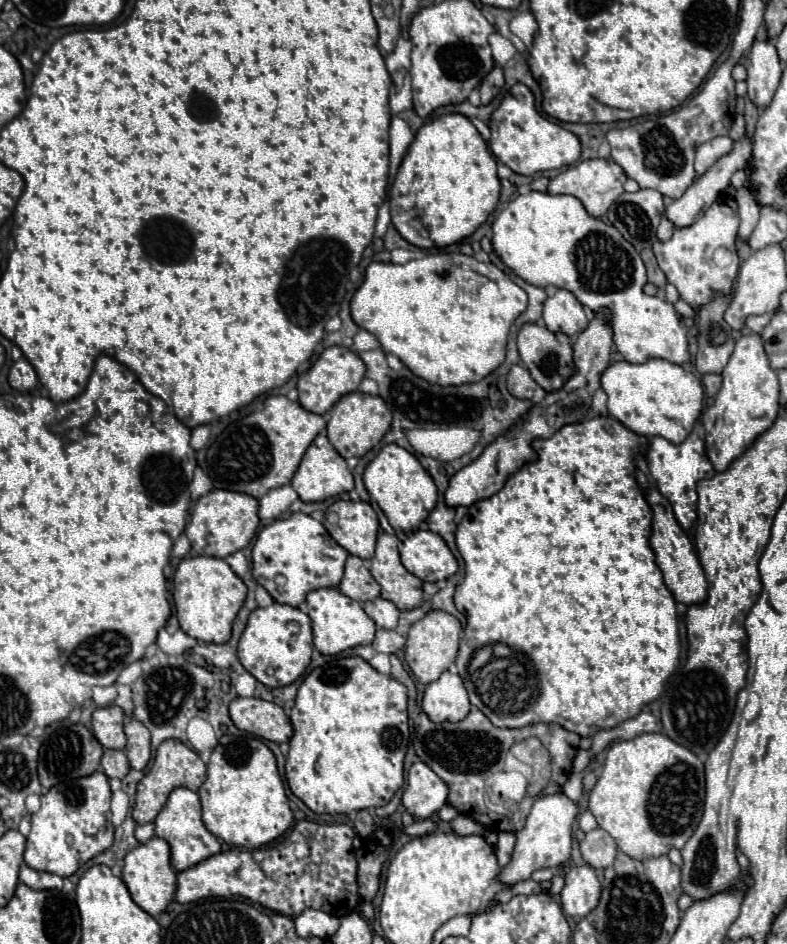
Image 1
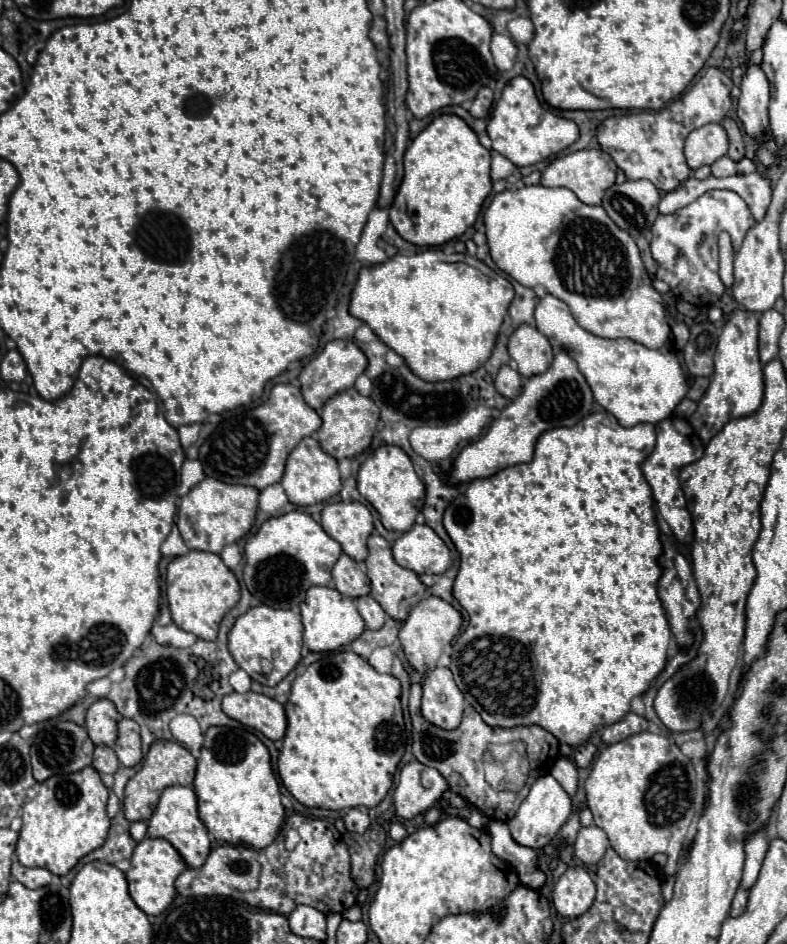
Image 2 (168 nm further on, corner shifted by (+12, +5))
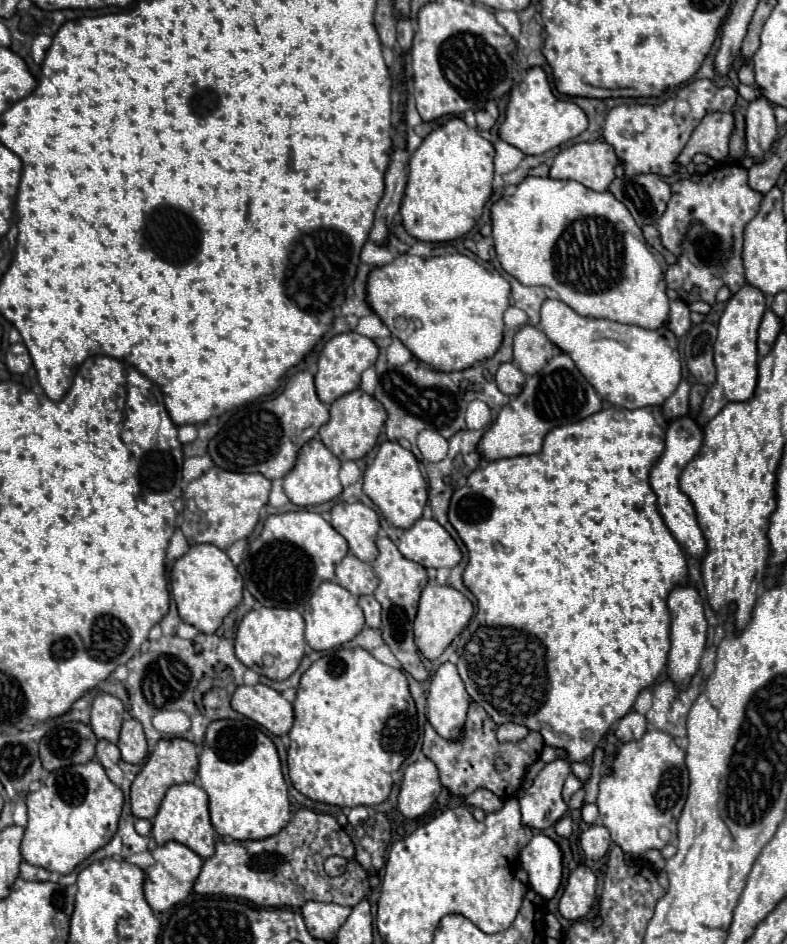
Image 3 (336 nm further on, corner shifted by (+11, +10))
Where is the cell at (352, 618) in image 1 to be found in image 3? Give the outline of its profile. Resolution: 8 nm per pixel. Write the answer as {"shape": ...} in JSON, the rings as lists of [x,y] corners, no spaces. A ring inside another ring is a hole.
{"shape":[[[336,568],[334,581],[322,582],[318,586],[318,590],[312,594],[312,598],[308,600],[308,604],[303,606],[302,618],[304,618],[304,640],[306,644],[312,648],[313,651],[328,651],[330,648],[336,648],[336,646],[342,646],[344,642],[350,642],[354,640],[354,636],[364,628],[364,612],[360,606],[358,606],[358,598],[360,596],[352,596],[346,588],[342,588],[336,580]]]}

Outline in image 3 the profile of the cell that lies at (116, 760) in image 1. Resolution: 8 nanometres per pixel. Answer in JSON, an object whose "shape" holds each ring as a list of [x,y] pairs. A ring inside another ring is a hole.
{"shape":[[[98,740],[96,744],[96,756],[94,756],[104,768],[112,768],[114,764],[120,762],[120,750],[116,744],[108,740]]]}

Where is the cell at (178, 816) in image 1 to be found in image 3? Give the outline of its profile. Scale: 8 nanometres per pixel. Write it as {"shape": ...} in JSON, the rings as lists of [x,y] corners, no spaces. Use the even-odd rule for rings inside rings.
{"shape":[[[196,782],[172,786],[166,792],[156,818],[152,820],[152,836],[158,846],[164,846],[166,842],[180,842],[180,844],[188,846],[190,850],[194,850],[198,856],[210,858],[214,854],[216,836],[214,836],[214,828],[210,822],[206,792]]]}

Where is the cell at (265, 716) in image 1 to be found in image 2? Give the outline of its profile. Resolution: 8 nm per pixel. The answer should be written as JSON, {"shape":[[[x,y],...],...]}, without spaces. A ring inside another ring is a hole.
{"shape":[[[229,693],[223,697],[223,711],[227,717],[257,729],[267,739],[283,739],[287,719],[283,705],[261,693]]]}

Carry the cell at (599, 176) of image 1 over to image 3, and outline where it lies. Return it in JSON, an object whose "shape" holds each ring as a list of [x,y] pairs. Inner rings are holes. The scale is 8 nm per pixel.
{"shape":[[[604,140],[580,142],[558,152],[554,164],[550,166],[550,178],[576,180],[590,190],[606,192],[616,178],[616,166],[618,158],[610,144]]]}

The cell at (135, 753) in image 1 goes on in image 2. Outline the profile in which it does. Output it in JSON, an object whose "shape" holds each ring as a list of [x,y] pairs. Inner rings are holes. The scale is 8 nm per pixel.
{"shape":[[[133,719],[119,721],[119,737],[113,747],[119,763],[125,767],[135,767],[143,759],[140,727]]]}

